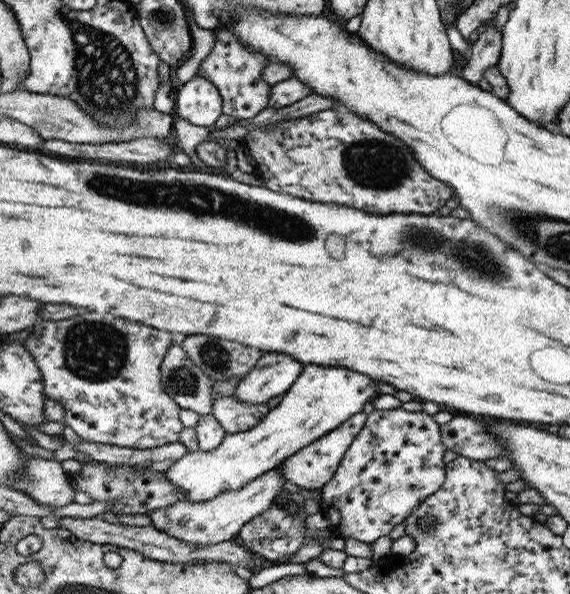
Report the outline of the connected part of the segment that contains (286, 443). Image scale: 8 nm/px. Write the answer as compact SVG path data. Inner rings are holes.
M303 365L302 372L281 395L280 402L269 408L256 425L248 431L225 434L220 445L212 451L186 452L162 472L174 486L180 488L181 501L209 501L220 492L238 489L278 467L284 458L362 411L362 406L370 401L370 397L378 394L377 390L378 382L362 373L342 367Z

